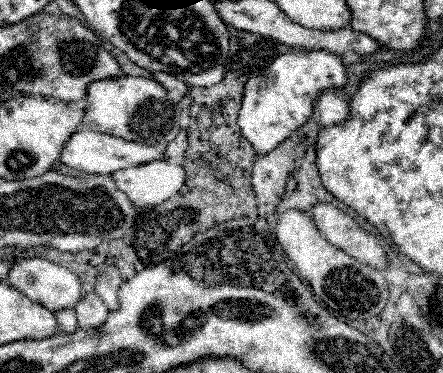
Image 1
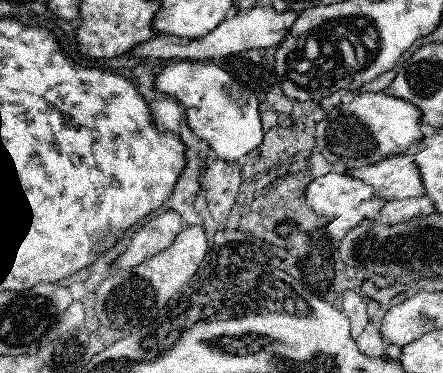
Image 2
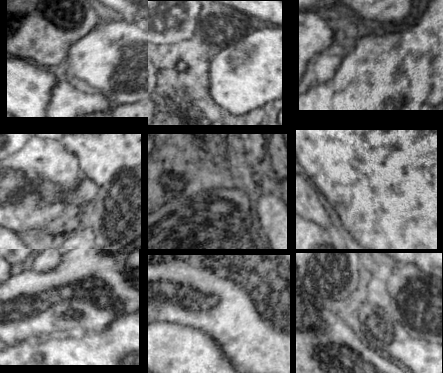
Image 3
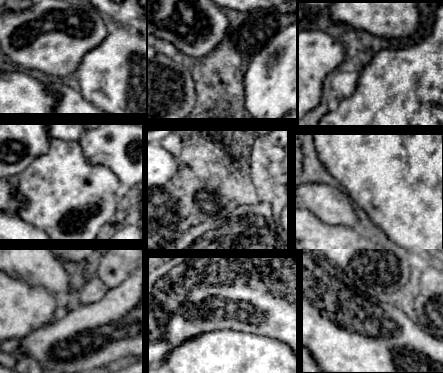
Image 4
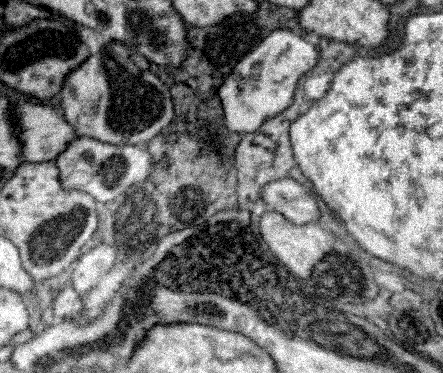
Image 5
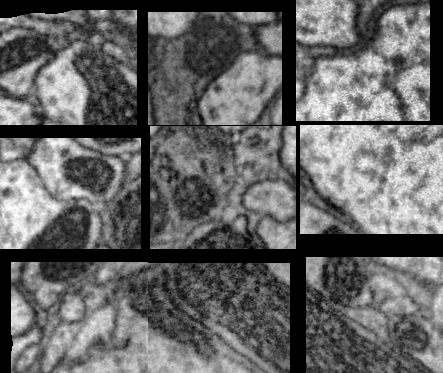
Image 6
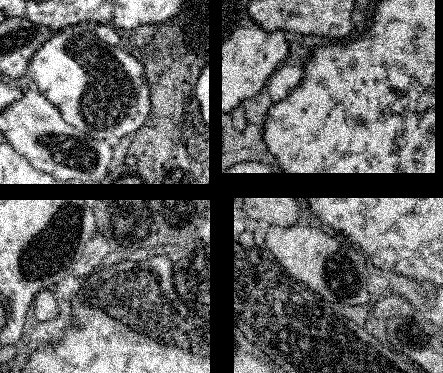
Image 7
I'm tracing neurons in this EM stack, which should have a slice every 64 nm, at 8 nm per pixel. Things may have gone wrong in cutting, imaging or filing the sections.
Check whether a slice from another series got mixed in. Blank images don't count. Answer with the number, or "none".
none

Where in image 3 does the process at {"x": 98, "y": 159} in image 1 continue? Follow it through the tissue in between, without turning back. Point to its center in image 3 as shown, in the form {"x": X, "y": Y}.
{"x": 67, "y": 102}

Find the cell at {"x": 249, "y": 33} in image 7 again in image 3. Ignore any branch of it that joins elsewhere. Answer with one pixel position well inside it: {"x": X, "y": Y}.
{"x": 249, "y": 74}

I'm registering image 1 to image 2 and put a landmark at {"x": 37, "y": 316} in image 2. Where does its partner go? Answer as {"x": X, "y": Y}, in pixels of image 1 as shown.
{"x": 442, "y": 307}

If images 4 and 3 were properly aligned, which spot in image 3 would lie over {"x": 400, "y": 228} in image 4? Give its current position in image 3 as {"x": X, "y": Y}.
{"x": 353, "y": 223}

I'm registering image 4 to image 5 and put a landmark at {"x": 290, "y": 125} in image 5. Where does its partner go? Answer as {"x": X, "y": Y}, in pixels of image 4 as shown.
{"x": 314, "y": 119}

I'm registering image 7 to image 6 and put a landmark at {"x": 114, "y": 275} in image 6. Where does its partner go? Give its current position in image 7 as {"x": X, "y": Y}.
{"x": 91, "y": 275}

